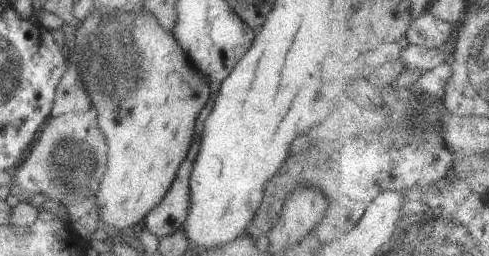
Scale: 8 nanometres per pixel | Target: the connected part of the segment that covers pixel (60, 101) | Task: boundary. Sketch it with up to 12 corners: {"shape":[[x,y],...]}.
{"shape":[[68,60],[55,88],[48,118],[91,107],[78,76]]}

